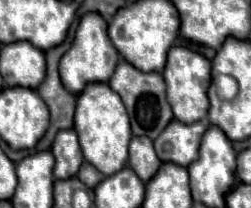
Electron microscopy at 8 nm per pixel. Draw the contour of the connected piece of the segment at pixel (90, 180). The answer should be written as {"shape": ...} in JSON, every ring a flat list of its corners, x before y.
{"shape":[[84,162,82,168,80,168,80,172,78,172,78,178,80,178,88,188,94,188,104,176,102,176,90,162]]}

